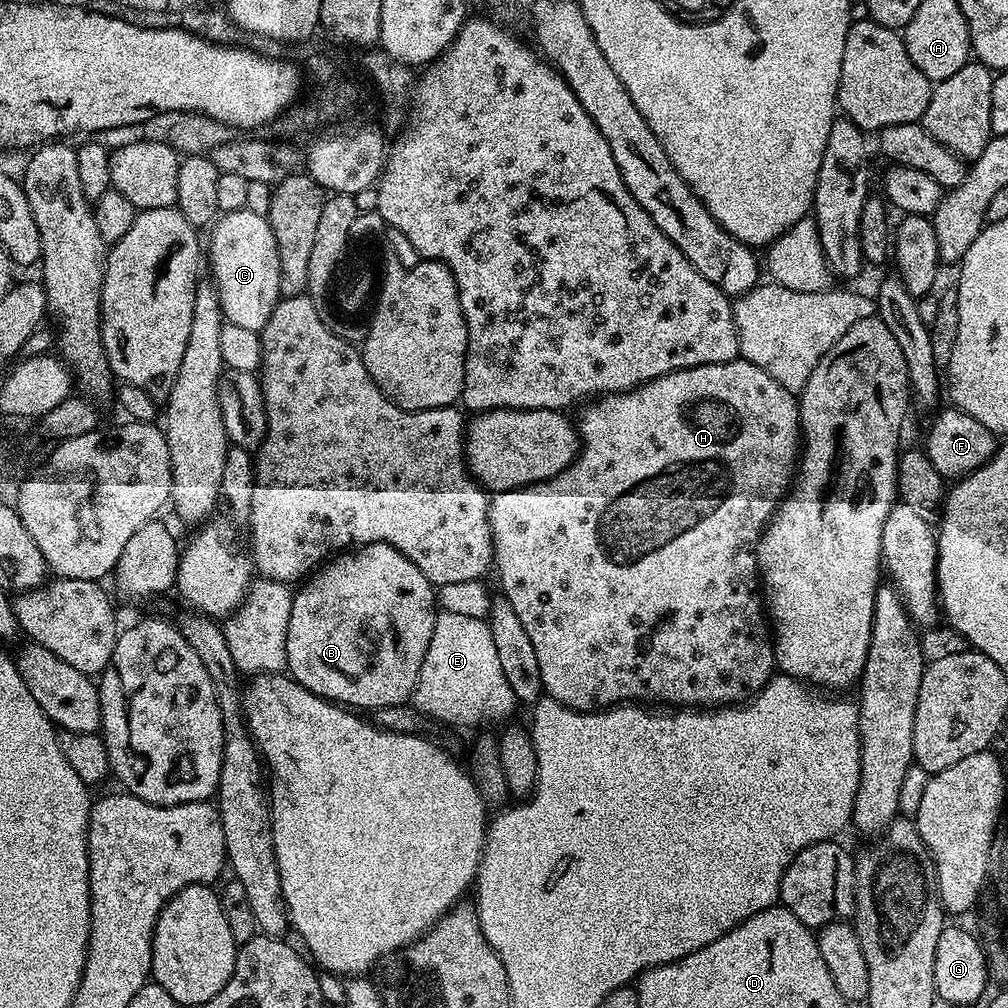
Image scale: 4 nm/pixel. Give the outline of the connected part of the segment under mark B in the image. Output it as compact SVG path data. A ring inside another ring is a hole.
M370 543L366 545L361 545L356 549L341 553L336 557L333 557L330 561L327 561L314 575L310 576L294 594L292 612L290 616L290 624L288 626L287 634L287 671L293 680L298 681L302 686L306 686L311 693L318 694L320 697L326 697L327 700L331 700L333 703L338 703L342 706L353 708L356 710L364 710L360 708L386 708L388 706L396 706L408 699L408 701L413 697L415 693L417 678L420 677L421 664L425 660L426 650L429 648L430 638L433 636L433 626L438 615L438 610L436 607L436 590L432 583L422 574L422 570L418 569L408 558L406 558L399 550L390 546L388 543Z

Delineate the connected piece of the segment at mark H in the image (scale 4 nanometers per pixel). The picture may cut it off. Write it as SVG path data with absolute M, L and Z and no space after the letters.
M737 358L721 364L707 364L694 366L686 370L671 372L632 388L629 392L619 394L604 394L599 398L583 405L584 413L578 419L580 433L580 455L571 466L562 470L552 480L542 484L529 484L527 488L515 488L513 492L497 492L491 497L488 519L492 526L492 544L494 547L494 568L500 571L500 584L504 587L503 599L514 606L514 614L526 626L526 634L530 634L530 642L534 642L534 654L538 654L538 668L542 670L542 682L545 693L551 699L562 702L567 708L575 712L595 712L601 708L611 708L617 704L639 702L645 706L679 706L684 710L711 710L721 706L735 706L743 704L758 695L774 675L776 668L776 650L774 636L770 631L770 620L766 615L766 600L762 595L762 581L760 568L756 565L756 547L760 545L760 535L768 526L768 521L776 515L780 501L788 495L794 477L798 472L798 453L802 448L802 433L800 431L800 406L797 397L788 389L784 389L766 372L750 362Z

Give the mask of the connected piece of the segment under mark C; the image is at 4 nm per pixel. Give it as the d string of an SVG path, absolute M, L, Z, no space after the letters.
M243 208L225 212L211 225L212 241L206 244L206 260L212 263L211 279L220 295L220 309L225 321L245 330L260 333L270 322L280 295L280 258L278 242L267 216Z

